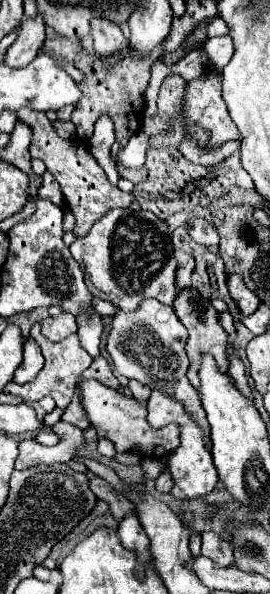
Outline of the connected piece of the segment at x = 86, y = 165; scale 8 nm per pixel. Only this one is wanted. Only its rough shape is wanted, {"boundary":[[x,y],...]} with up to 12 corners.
{"boundary":[[20,108],[32,128],[30,156],[58,180],[88,234],[134,196],[108,182],[88,144],[56,134],[46,112]]}

